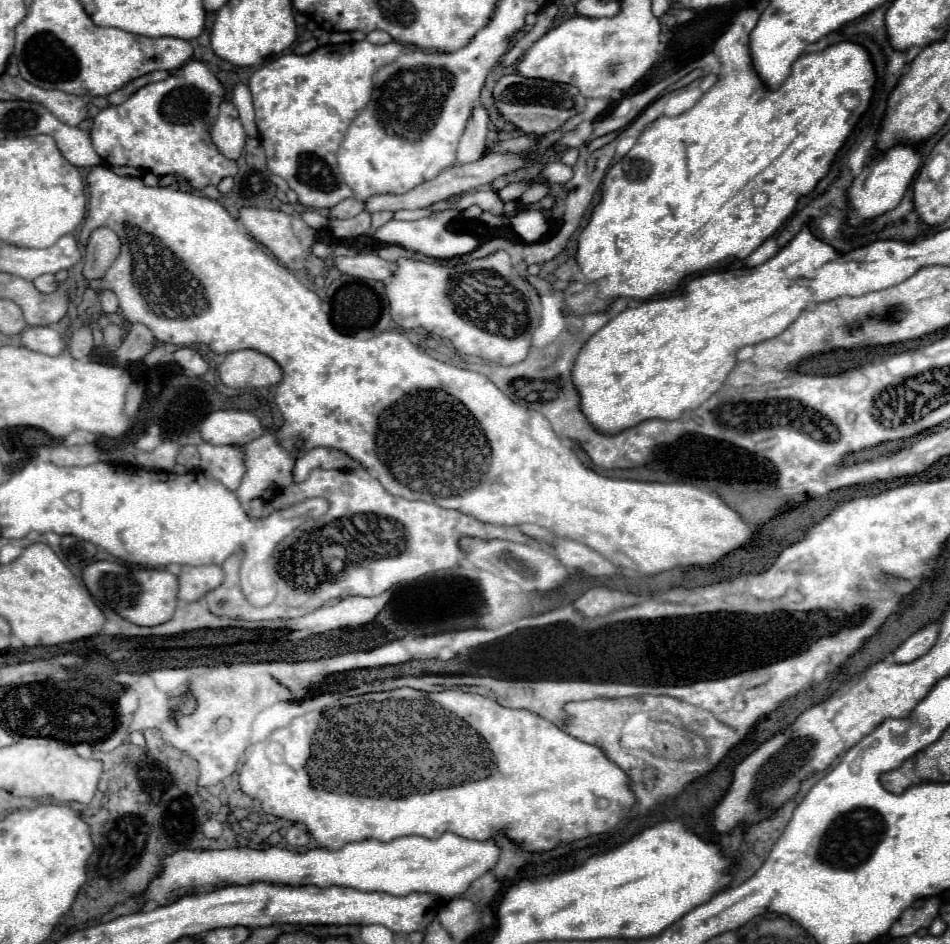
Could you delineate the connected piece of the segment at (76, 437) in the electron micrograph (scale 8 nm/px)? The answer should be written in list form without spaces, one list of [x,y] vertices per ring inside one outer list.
[[[76,430],[76,432],[72,432],[72,434],[64,440],[64,444],[66,444],[66,446],[78,446],[78,444],[92,444],[94,440],[96,440],[94,434],[84,432],[84,430]]]

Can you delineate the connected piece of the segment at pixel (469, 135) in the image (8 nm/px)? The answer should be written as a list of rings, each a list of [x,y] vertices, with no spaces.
[[[476,106],[458,144],[458,164],[472,164],[486,154],[486,134],[488,112],[482,106]]]

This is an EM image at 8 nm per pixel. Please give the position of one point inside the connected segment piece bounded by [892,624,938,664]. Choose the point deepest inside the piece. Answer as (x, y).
(918, 644)

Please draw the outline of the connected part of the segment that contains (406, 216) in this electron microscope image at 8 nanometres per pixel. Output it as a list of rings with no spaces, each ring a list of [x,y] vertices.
[[[422,208],[422,210],[400,210],[394,214],[396,220],[418,220],[418,218],[424,218],[424,216],[430,216],[432,212],[428,208]]]

